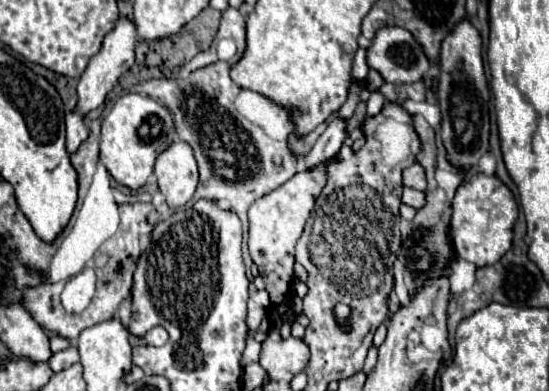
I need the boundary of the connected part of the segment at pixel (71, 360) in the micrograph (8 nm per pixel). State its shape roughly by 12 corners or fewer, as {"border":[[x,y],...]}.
{"border":[[75,346],[53,354],[47,364],[53,372],[79,362]]}

